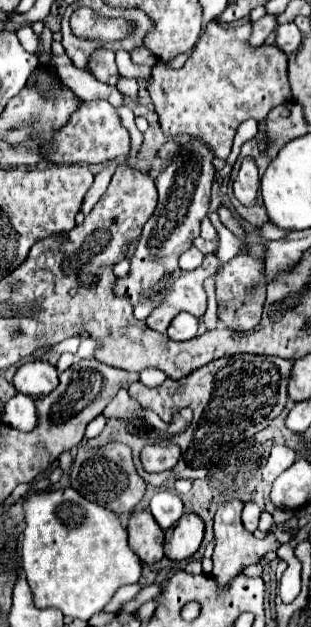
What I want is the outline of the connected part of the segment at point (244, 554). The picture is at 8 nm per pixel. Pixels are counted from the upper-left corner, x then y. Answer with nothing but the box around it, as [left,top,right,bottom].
[211,499,281,589]

